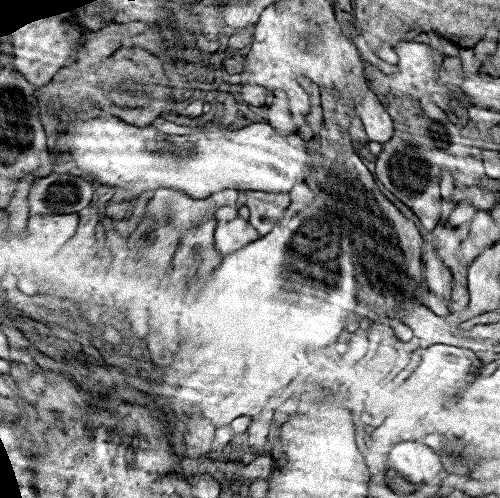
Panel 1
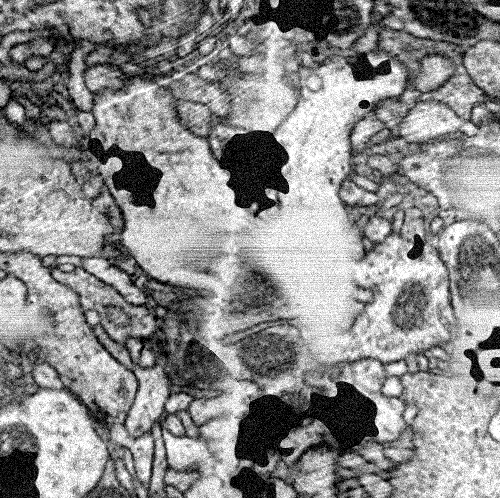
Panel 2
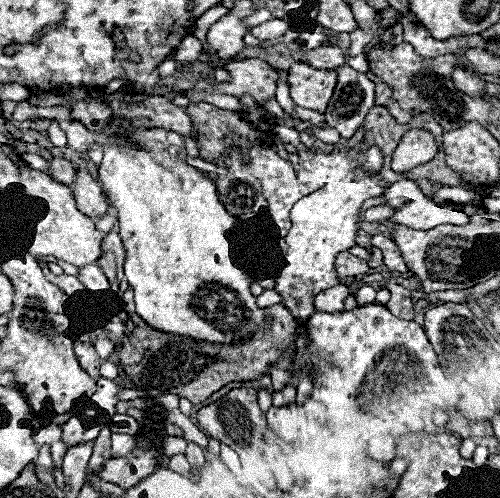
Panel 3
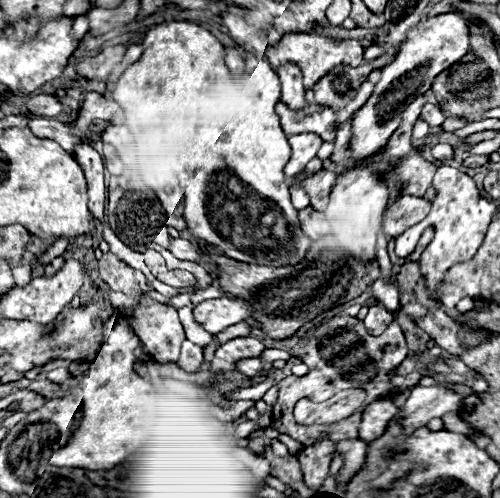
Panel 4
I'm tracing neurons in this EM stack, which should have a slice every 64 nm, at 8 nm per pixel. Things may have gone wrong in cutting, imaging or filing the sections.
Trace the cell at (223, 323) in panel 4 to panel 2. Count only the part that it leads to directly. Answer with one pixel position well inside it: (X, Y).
(155, 385)

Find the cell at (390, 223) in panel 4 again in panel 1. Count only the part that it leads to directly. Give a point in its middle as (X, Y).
(280, 117)

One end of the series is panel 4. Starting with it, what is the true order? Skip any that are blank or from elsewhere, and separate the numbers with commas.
4, 1, 2, 3

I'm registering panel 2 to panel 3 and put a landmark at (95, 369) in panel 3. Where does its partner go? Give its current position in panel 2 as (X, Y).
(129, 363)

